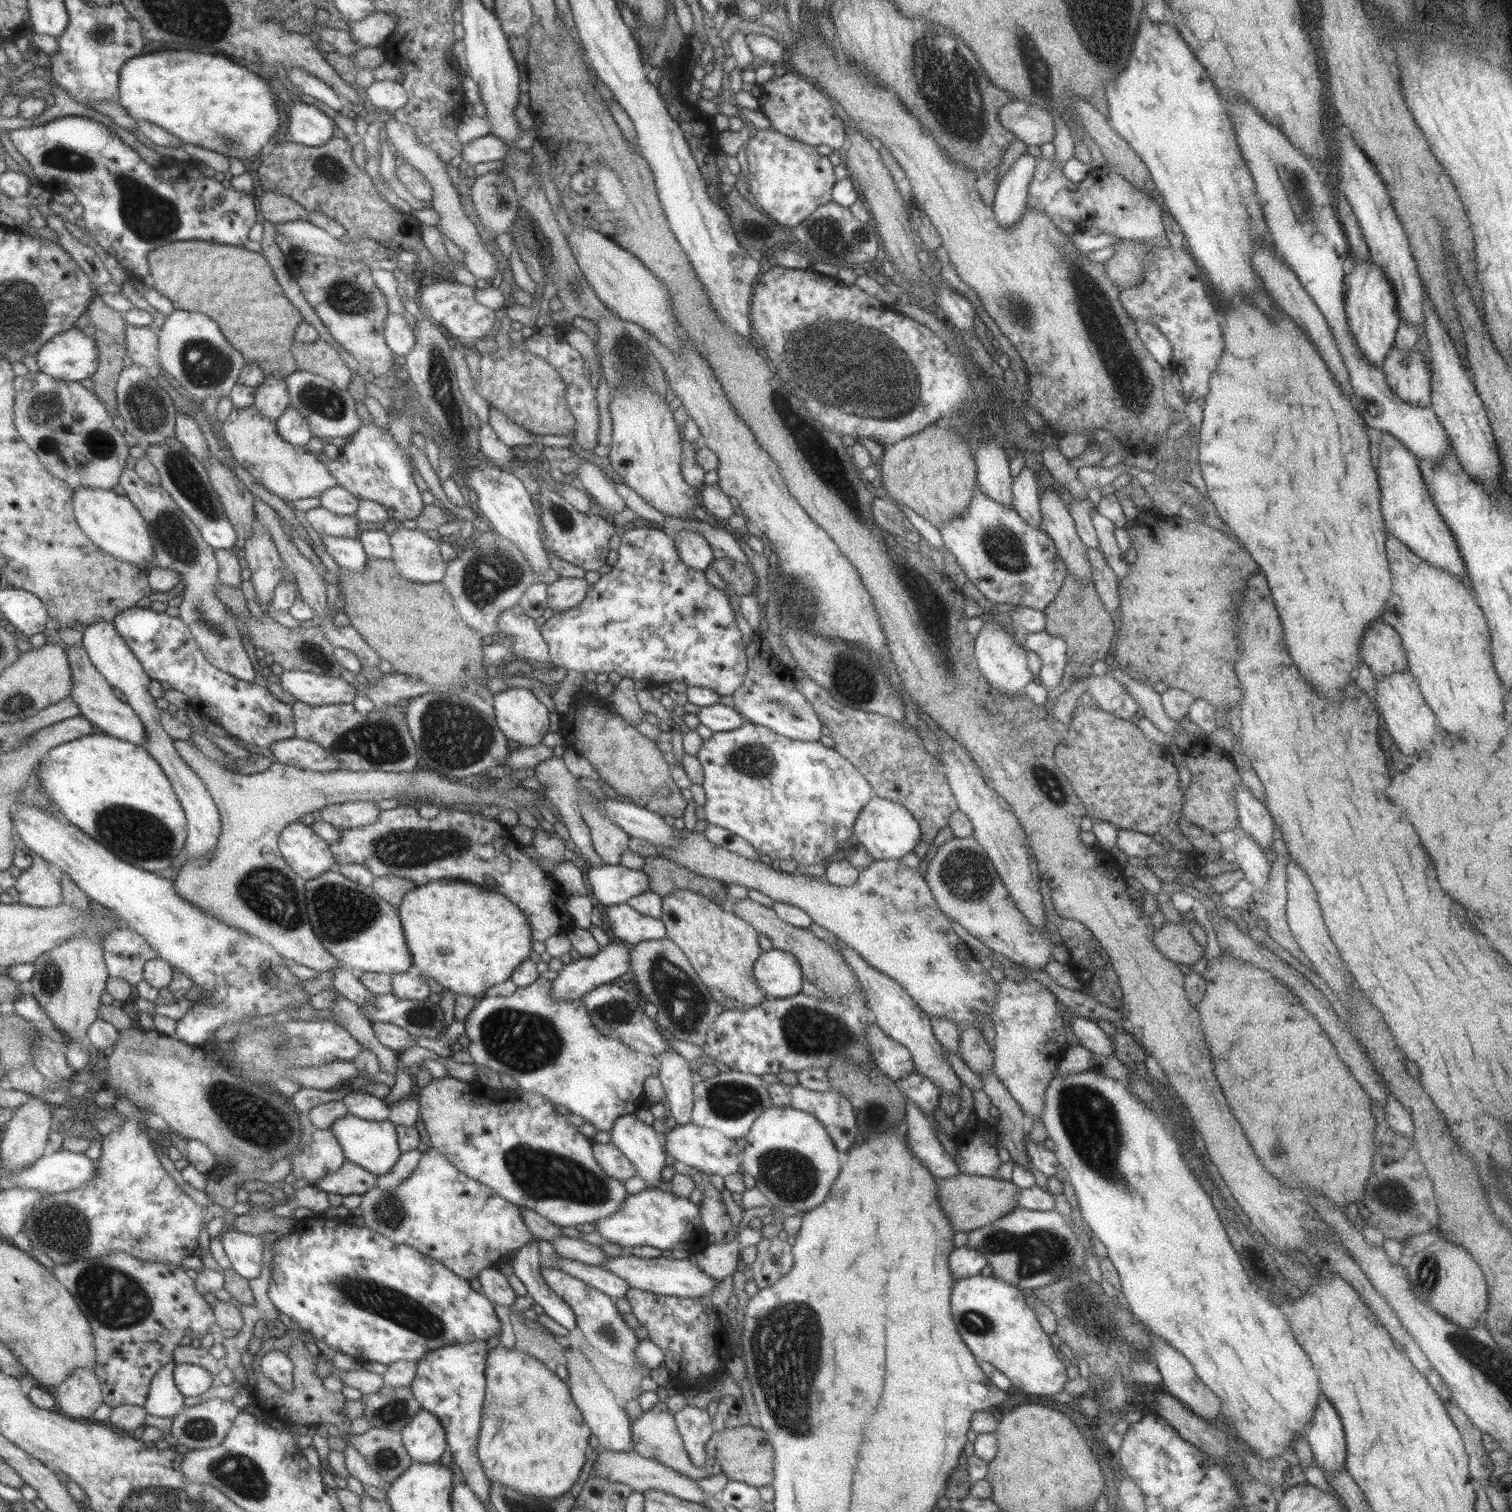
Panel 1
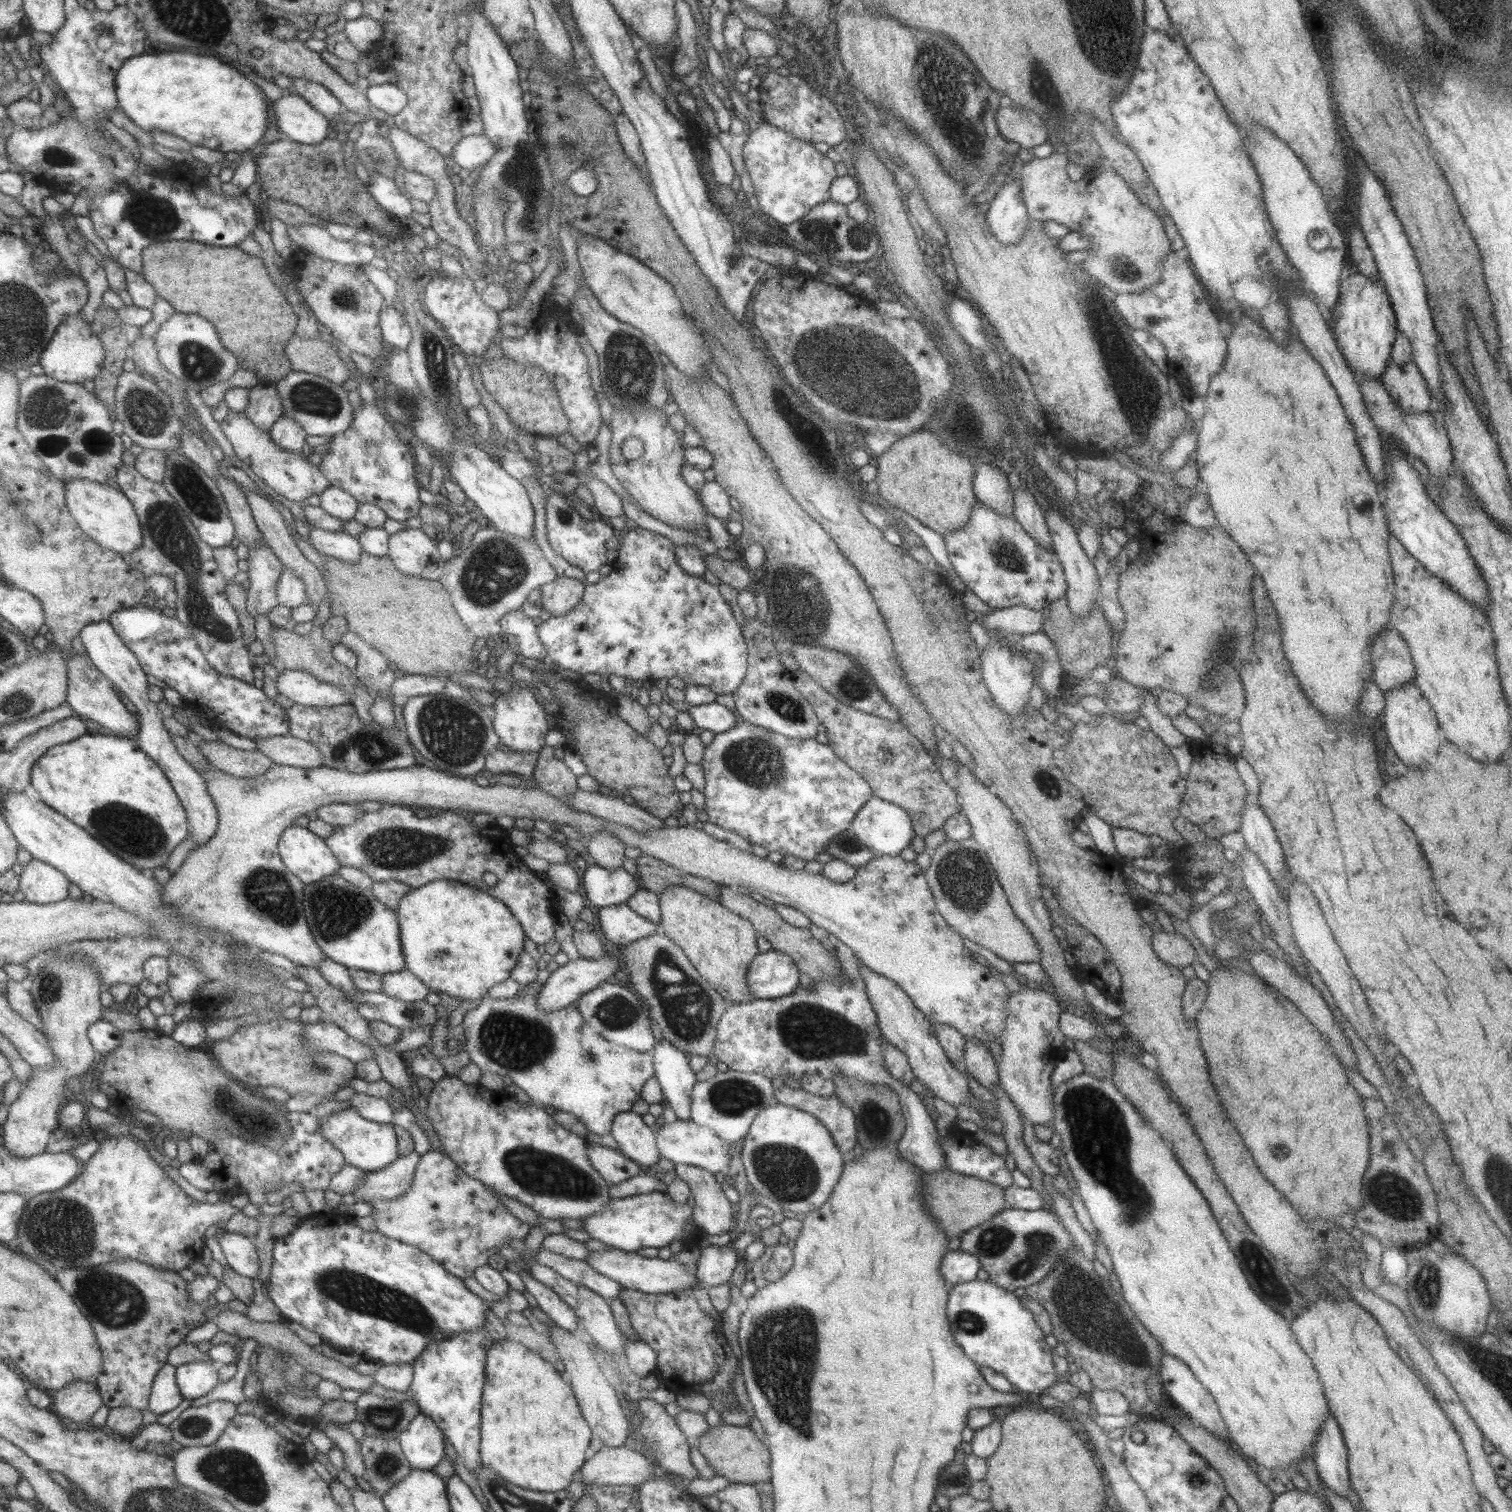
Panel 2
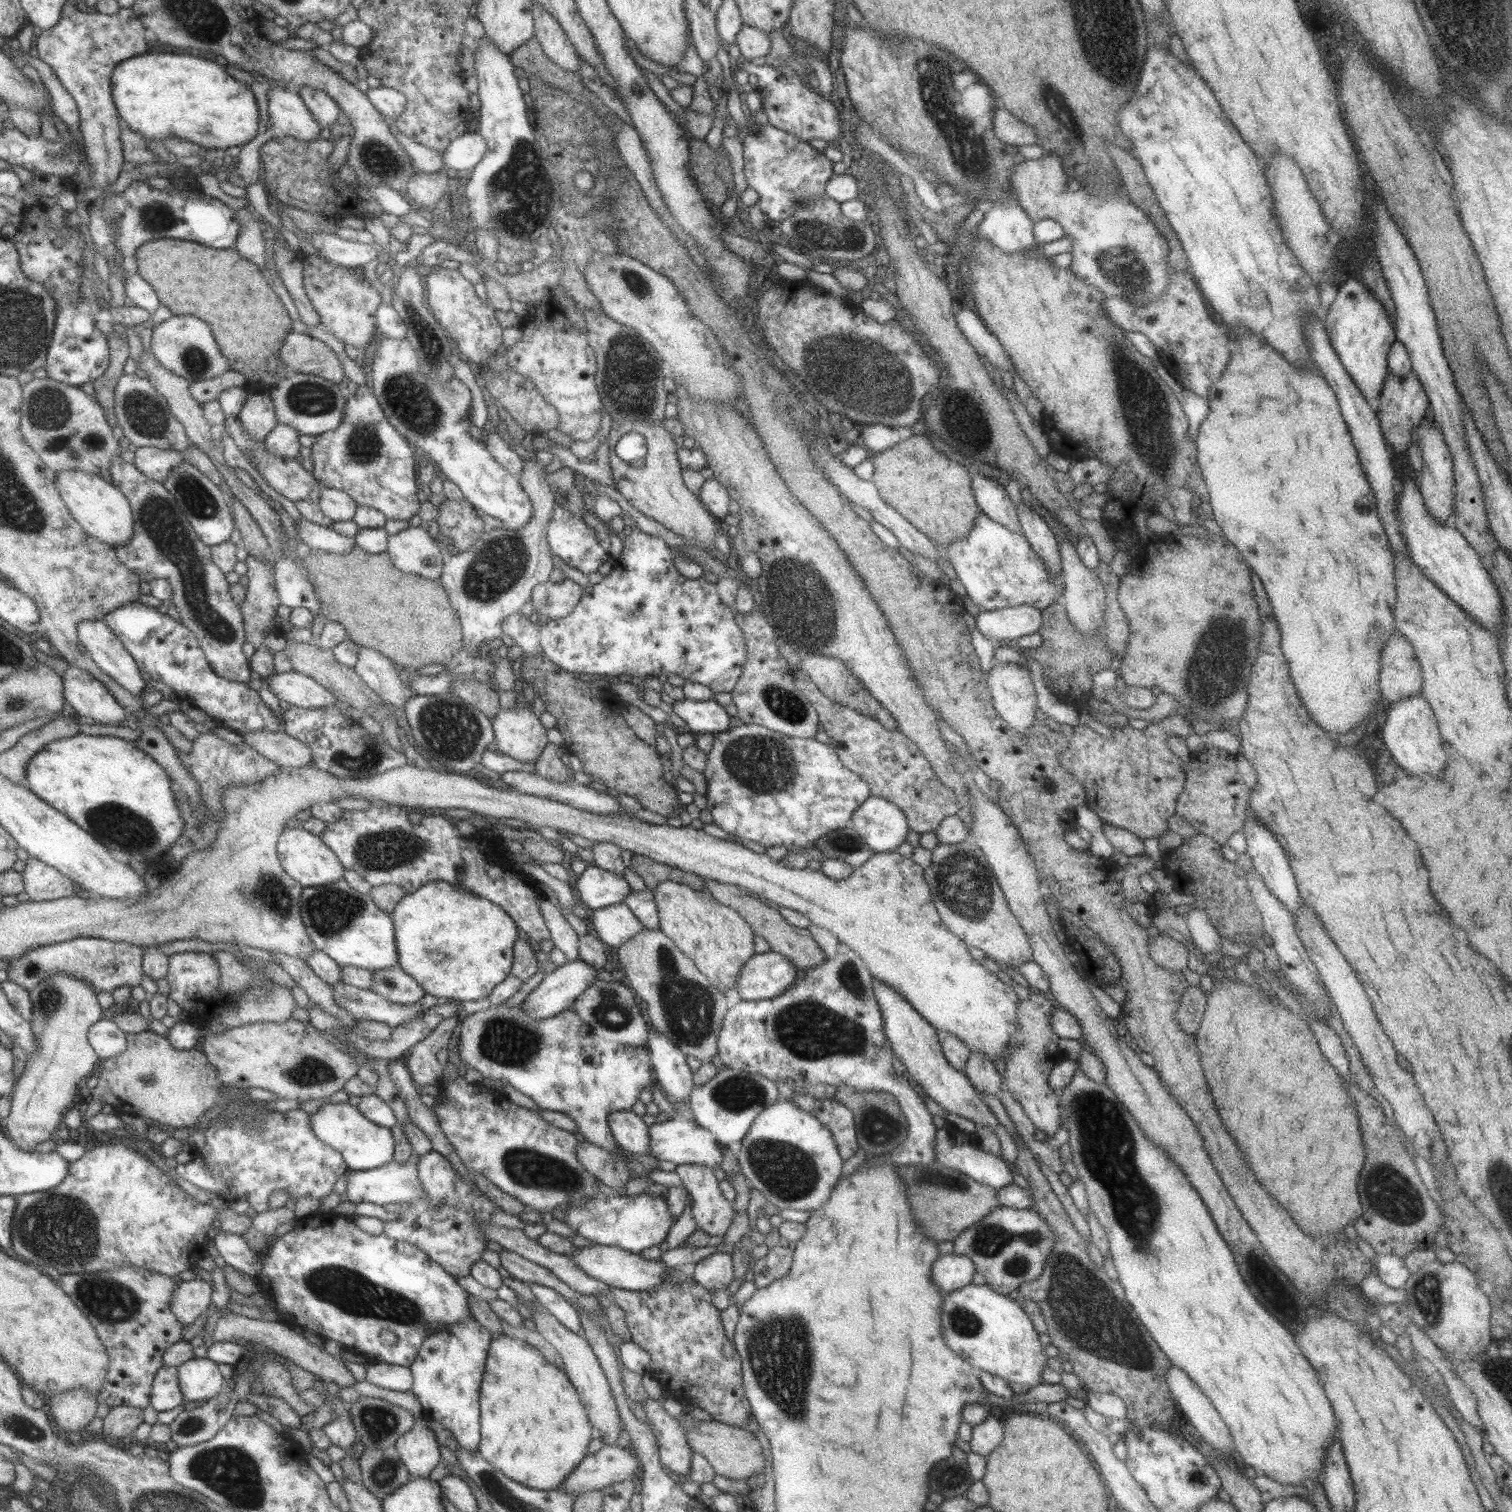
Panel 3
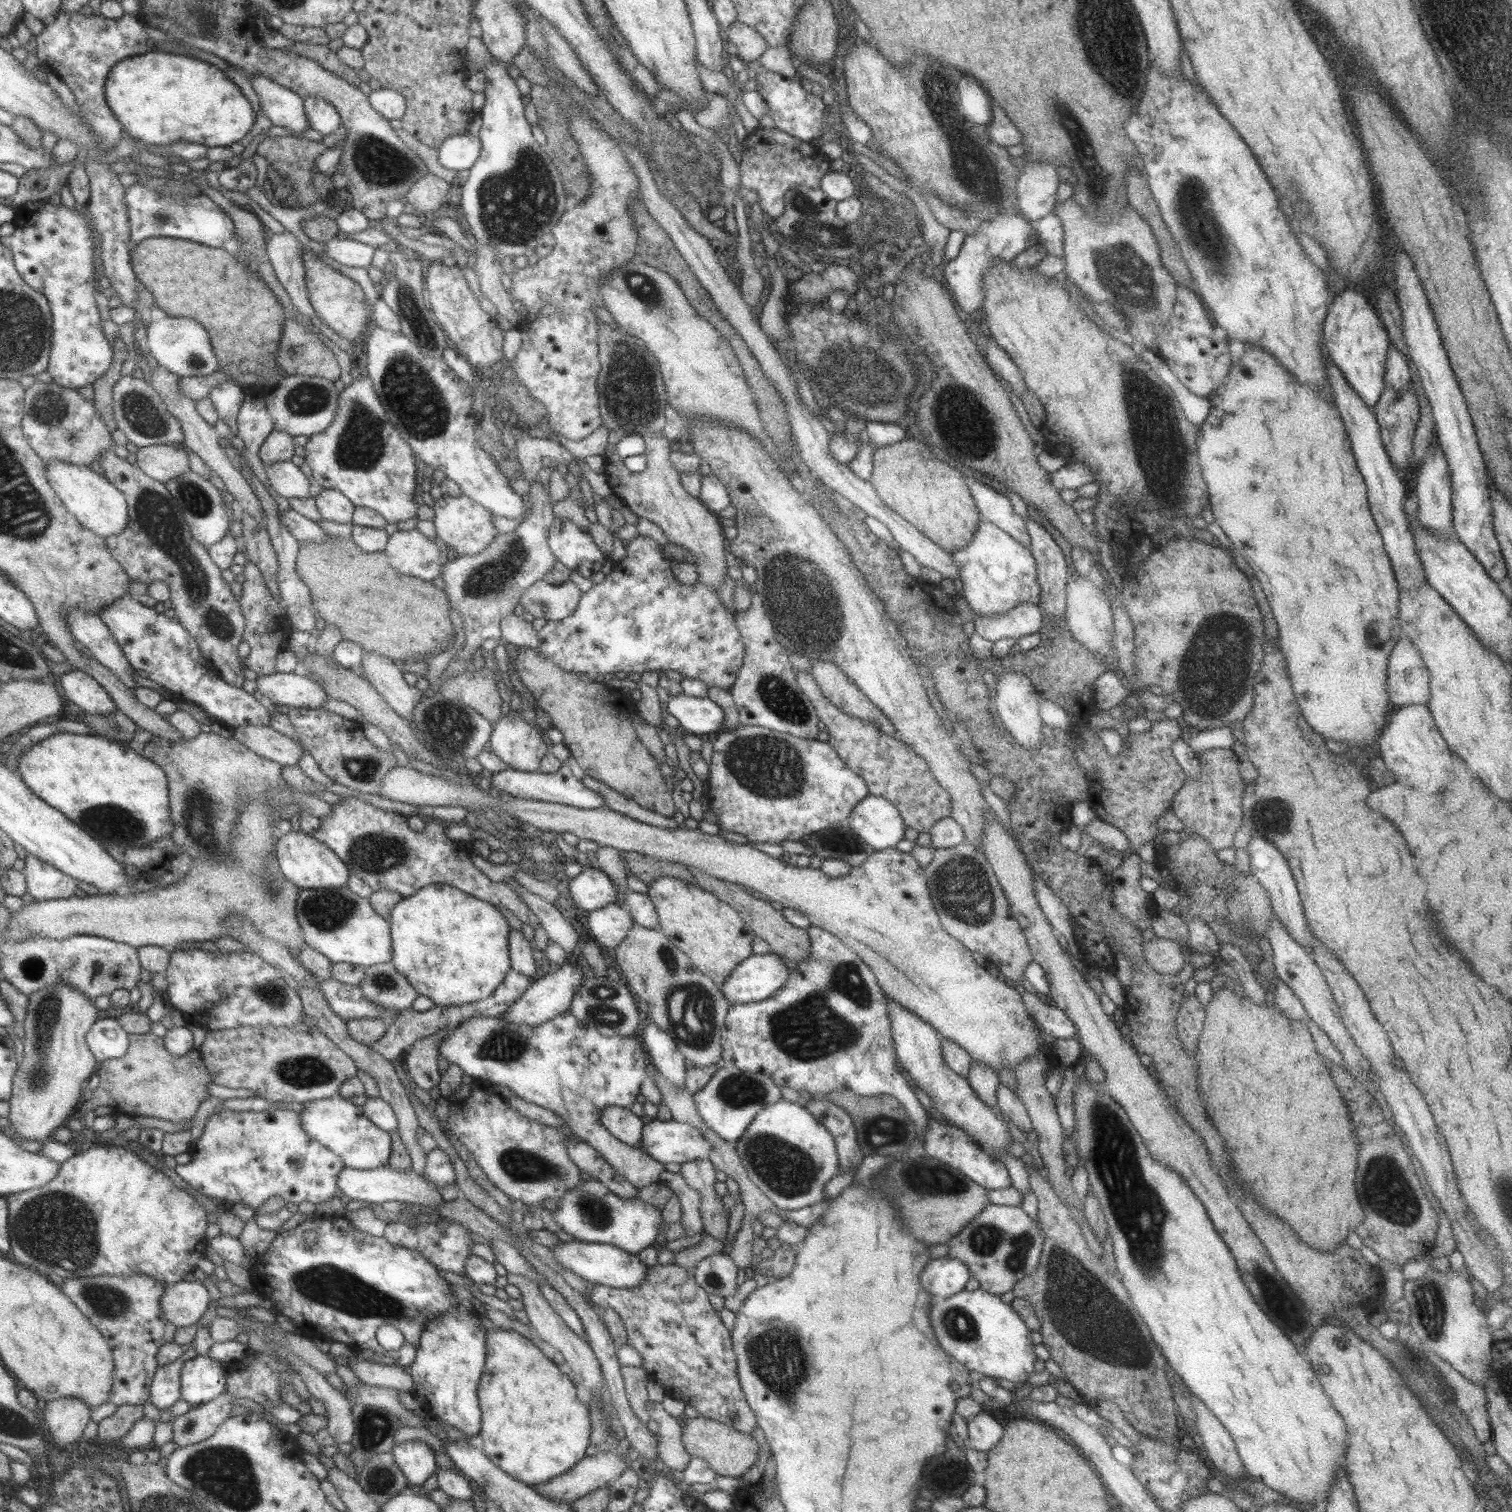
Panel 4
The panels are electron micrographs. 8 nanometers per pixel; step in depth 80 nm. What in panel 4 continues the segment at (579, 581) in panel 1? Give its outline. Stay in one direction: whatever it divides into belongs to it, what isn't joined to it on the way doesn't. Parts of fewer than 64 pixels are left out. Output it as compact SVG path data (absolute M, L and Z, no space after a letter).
M541 579L523 590L519 606L533 619L561 621L573 613L581 596L581 590L569 579L555 585Z

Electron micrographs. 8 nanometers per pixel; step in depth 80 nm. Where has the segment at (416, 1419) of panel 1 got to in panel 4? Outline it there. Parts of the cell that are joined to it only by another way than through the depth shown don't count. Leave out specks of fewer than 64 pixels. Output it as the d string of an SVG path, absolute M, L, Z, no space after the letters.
M413 1440L393 1445L389 1451L406 1482L422 1486L437 1468L432 1449L424 1441Z

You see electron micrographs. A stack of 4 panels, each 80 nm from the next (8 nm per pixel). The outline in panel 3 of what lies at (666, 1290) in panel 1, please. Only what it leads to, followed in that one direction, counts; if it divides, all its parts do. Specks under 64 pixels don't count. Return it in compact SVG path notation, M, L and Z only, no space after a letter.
M593 1243L592 1245L576 1248L568 1259L578 1266L585 1274L595 1280L600 1280L613 1288L623 1290L649 1290L656 1287L669 1270L660 1259L645 1260L638 1254L631 1254L616 1246L605 1246Z

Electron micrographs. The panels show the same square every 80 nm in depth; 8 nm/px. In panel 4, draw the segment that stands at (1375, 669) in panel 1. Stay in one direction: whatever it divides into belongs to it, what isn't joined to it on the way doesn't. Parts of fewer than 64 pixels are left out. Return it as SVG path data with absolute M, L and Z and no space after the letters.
M1401 635L1394 642L1385 676L1385 688L1395 707L1428 703L1429 674L1417 649L1406 636Z

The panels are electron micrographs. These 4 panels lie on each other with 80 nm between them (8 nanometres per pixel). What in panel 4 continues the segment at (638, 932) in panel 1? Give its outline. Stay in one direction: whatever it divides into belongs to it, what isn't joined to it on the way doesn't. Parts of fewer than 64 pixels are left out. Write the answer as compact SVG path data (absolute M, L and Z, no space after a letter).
M614 902L587 913L587 926L592 938L607 948L615 949L632 924L629 910Z

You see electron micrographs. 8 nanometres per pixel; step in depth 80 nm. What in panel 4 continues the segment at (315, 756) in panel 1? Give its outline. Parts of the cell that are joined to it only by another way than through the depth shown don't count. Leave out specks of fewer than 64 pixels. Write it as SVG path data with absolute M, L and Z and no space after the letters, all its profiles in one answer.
M269 725L232 727L230 731L245 748L282 767L295 765L301 758L301 745Z

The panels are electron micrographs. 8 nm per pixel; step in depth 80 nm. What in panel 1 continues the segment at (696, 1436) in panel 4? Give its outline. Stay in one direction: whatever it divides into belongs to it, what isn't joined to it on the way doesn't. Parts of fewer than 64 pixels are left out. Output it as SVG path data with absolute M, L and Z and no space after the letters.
M747 1424L713 1431L705 1441L704 1451L710 1466L723 1473L728 1480L737 1480L756 1488L771 1484L773 1480L773 1449L761 1428L757 1429Z

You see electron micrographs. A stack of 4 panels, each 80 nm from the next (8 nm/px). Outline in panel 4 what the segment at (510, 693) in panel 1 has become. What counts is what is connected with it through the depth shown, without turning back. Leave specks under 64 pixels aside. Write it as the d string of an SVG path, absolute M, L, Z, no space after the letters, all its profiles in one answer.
M508 713L492 725L487 750L498 756L509 769L537 771L547 746L539 731L517 713Z

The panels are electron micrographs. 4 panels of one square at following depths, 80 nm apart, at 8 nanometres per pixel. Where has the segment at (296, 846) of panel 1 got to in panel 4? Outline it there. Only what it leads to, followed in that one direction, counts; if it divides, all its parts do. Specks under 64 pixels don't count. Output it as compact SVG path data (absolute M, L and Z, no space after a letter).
M300 831L280 835L274 846L274 855L284 878L299 889L340 888L346 886L349 871L344 862L322 842Z

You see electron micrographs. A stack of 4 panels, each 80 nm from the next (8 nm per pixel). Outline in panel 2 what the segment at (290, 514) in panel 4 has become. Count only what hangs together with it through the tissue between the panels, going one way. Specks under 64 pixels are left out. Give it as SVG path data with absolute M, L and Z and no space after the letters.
M309 525L307 538L313 544L313 549L320 555L337 558L337 560L349 562L349 564L357 562L357 558L362 552L359 542L343 531L329 532Z

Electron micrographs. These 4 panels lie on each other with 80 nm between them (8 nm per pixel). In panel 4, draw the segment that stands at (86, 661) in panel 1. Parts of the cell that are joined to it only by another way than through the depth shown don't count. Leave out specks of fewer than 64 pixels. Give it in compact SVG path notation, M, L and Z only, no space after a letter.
M76 668L61 677L66 700L70 706L89 714L106 715L119 711L109 692L92 675Z

